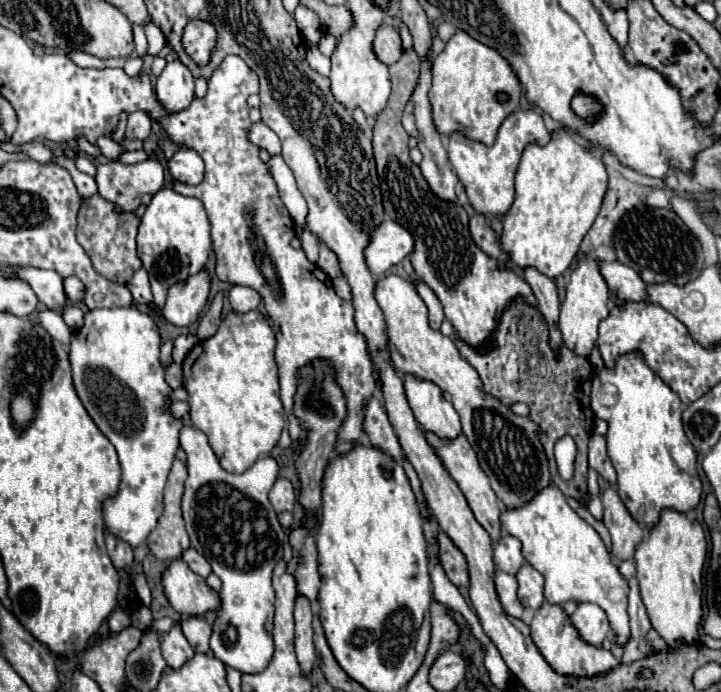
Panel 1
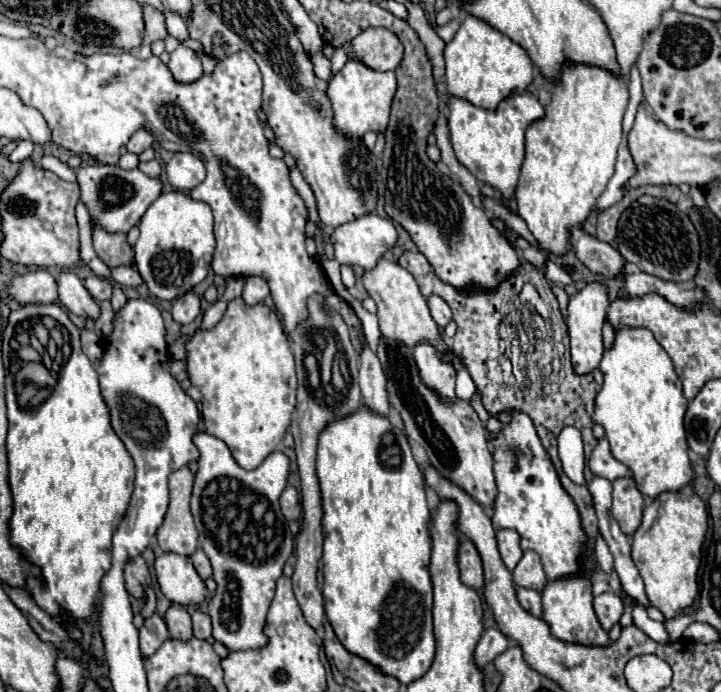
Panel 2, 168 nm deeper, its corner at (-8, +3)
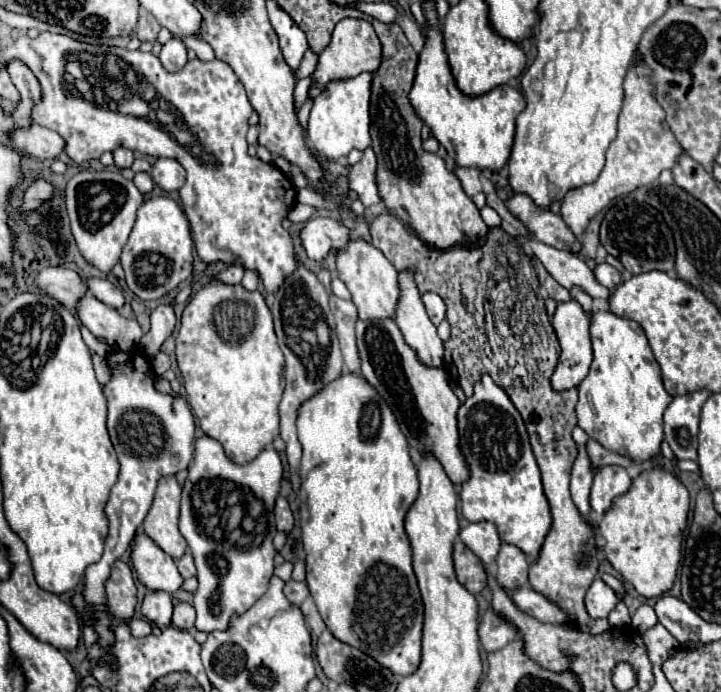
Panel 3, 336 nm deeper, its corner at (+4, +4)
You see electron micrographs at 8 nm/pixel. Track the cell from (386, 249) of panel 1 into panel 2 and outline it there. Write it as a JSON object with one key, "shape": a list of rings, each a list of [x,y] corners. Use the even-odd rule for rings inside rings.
{"shape":[[[374,213],[370,215],[362,215],[354,221],[348,221],[344,225],[338,225],[332,233],[330,233],[330,243],[334,247],[334,259],[342,265],[360,265],[364,269],[372,269],[376,265],[376,261],[390,249],[394,247],[398,239],[398,233],[392,225],[390,219],[382,219]]]}

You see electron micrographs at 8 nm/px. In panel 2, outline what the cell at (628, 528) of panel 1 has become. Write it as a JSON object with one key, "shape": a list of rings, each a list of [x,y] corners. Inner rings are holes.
{"shape":[[[630,475],[616,479],[612,491],[612,515],[626,535],[632,535],[640,527],[640,515],[644,509],[644,497],[638,491]]]}

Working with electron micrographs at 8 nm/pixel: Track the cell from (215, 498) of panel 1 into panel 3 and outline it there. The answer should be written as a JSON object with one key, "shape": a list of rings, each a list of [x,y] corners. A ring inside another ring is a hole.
{"shape":[[[202,436],[202,438],[196,438],[194,442],[194,460],[188,468],[188,480],[186,484],[182,486],[182,508],[180,508],[180,532],[182,536],[186,538],[190,550],[192,550],[192,556],[194,556],[194,564],[196,564],[196,578],[198,578],[198,590],[194,594],[194,608],[196,608],[196,630],[202,630],[202,632],[212,632],[212,630],[228,630],[230,626],[230,618],[232,616],[240,616],[244,614],[248,608],[254,606],[254,602],[266,592],[268,588],[268,582],[272,578],[272,572],[274,572],[274,554],[276,554],[276,548],[272,544],[274,536],[276,536],[276,524],[274,524],[274,502],[276,502],[276,496],[278,496],[278,490],[280,490],[280,480],[282,480],[282,462],[280,462],[280,456],[276,450],[262,450],[258,454],[258,458],[254,458],[252,462],[248,464],[234,464],[226,458],[222,446],[218,440],[210,438],[210,436]]]}

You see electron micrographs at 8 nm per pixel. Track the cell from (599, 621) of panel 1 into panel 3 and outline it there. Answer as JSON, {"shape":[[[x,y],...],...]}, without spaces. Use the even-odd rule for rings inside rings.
{"shape":[[[596,578],[586,592],[586,610],[592,620],[606,618],[612,612],[612,608],[616,606],[616,602],[618,602],[616,592],[612,588],[608,588],[600,578]]]}

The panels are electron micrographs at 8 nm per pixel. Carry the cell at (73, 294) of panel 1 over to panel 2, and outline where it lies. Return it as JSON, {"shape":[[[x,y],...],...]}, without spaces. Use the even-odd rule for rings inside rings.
{"shape":[[[90,275],[90,277],[84,279],[84,285],[88,287],[90,295],[96,301],[110,301],[110,297],[112,297],[112,283],[110,281],[96,277],[96,275]]]}

